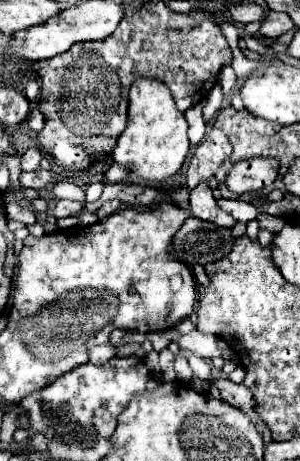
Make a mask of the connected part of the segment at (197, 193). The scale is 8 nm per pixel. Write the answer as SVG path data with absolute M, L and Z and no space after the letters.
M207 183L195 187L191 191L191 213L197 217L197 219L203 219L203 221L211 221L215 225L221 225L221 227L227 227L231 229L237 221L233 217L217 217L221 215L221 209L215 201L215 197L211 195L211 189Z

